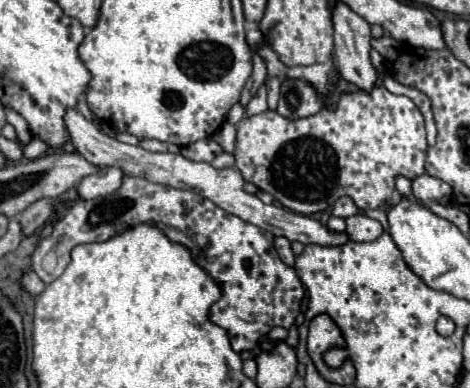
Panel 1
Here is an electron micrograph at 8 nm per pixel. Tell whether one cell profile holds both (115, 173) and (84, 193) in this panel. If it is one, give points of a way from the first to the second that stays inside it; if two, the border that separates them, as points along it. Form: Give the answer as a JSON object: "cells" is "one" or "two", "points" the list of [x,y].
{"cells":"one","points":[[86,193]]}

